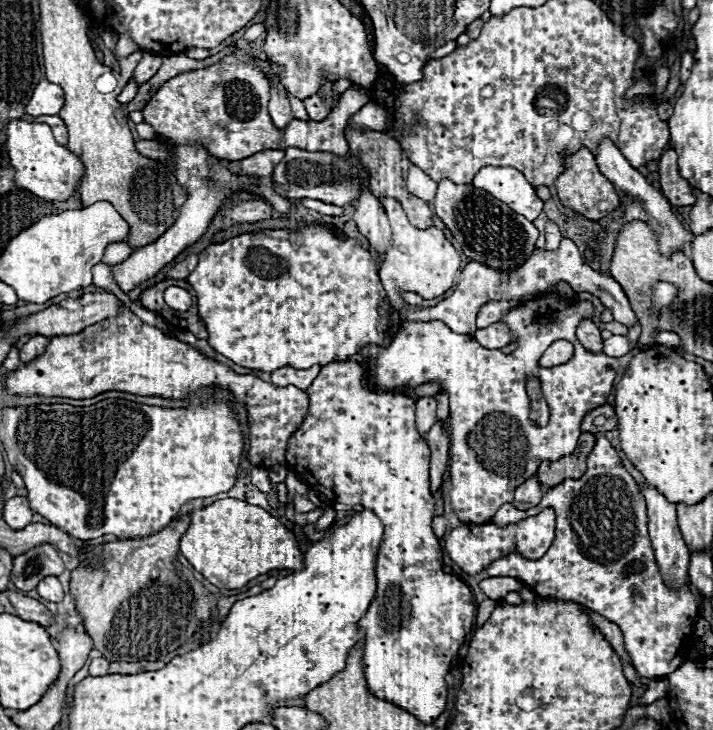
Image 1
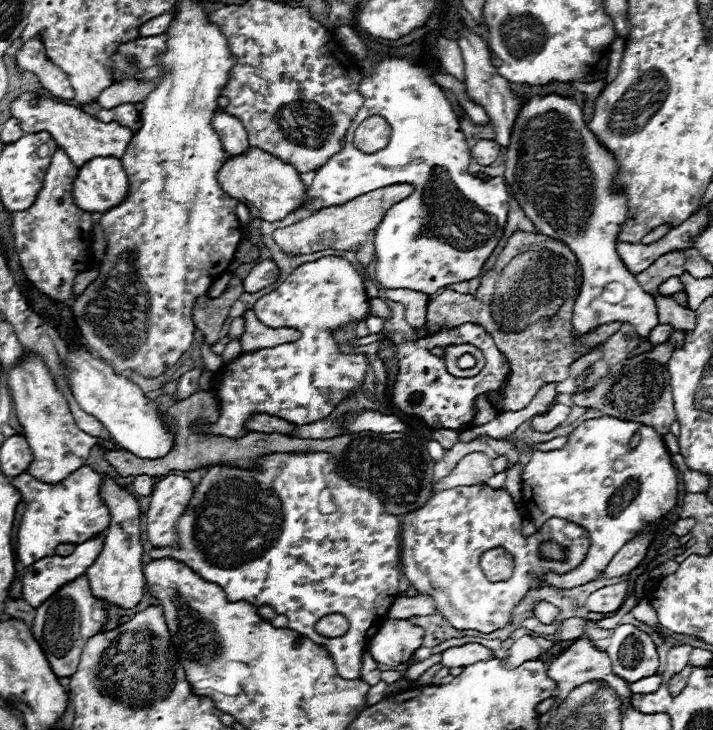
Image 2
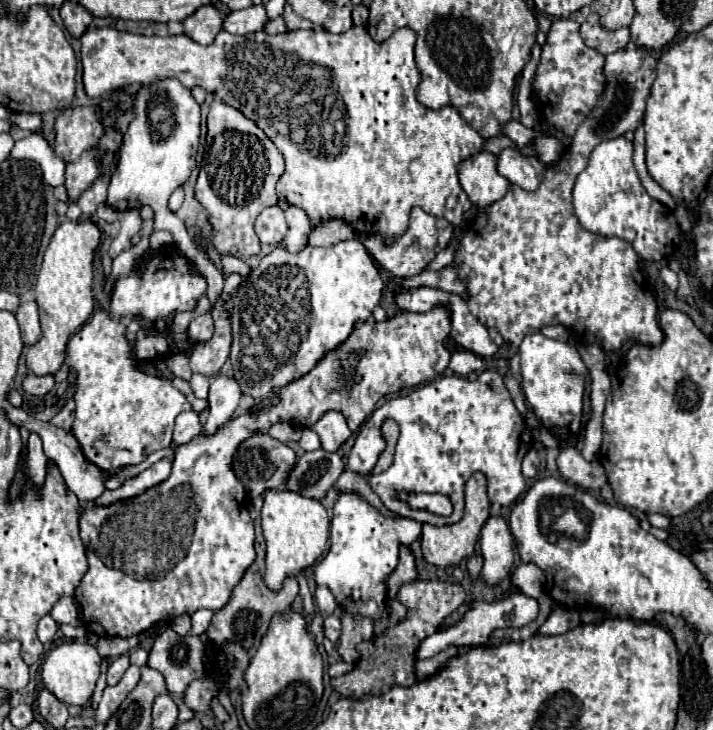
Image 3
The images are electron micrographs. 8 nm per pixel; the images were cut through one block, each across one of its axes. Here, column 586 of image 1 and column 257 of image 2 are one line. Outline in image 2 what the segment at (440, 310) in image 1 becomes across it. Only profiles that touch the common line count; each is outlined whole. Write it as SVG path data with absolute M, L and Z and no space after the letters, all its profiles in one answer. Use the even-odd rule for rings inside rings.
M262 260L242 280L242 286L244 286L244 292L258 292L258 290L270 286L272 282L276 282L276 278L278 278L276 264L272 260Z

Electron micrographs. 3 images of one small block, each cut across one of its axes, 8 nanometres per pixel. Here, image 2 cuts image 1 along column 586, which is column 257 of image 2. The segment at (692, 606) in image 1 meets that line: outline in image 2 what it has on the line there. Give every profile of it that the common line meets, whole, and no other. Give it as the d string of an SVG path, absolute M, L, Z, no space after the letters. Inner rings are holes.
M274 452L274 454L266 454L258 458L258 466L260 470L242 470L242 468L234 468L234 466L210 466L204 474L204 478L200 480L200 484L194 488L192 500L184 512L184 516L178 520L176 532L178 532L178 546L164 546L164 548L152 548L148 552L150 558L174 558L178 562L184 562L190 570L194 570L196 574L200 574L206 582L218 584L226 598L230 602L248 602L256 608L260 606L272 606L276 610L276 614L284 614L288 616L288 628L296 630L304 636L308 636L312 642L324 646L334 664L336 670L342 678L346 680L356 680L360 678L360 670L362 670L362 652L364 648L370 644L372 636L378 632L378 628L386 622L388 610L392 606L392 602L398 596L398 580L400 580L400 522L394 514L386 514L384 504L380 502L378 494L360 486L350 484L346 478L342 478L336 472L336 460L332 454L328 452ZM326 614L342 614L344 618L348 618L350 622L350 630L342 636L342 638L324 638L314 630L314 624L326 616Z

